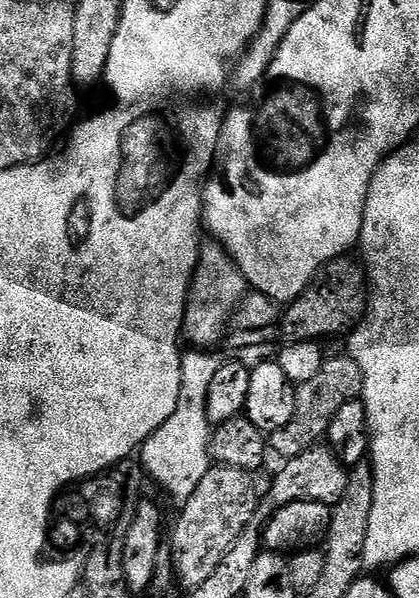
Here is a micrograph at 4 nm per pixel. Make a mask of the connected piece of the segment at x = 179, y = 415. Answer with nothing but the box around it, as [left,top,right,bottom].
[140,351,224,503]

